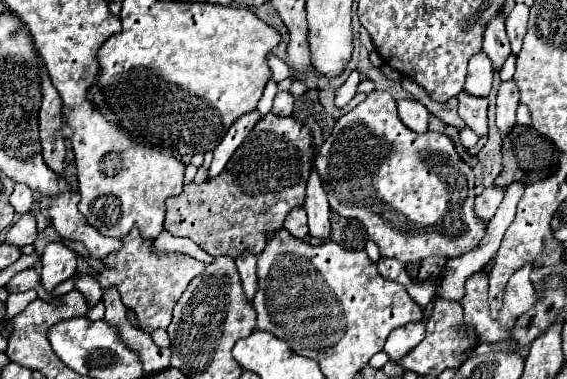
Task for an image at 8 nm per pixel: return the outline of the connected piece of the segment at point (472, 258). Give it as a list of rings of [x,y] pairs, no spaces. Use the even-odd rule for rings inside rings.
[[[521,183],[509,185],[509,187],[507,187],[507,193],[505,193],[505,199],[503,199],[503,203],[499,205],[495,217],[489,221],[487,233],[485,233],[485,237],[481,239],[481,243],[479,243],[473,251],[467,251],[465,255],[455,257],[453,261],[447,261],[447,265],[445,265],[445,269],[443,269],[441,277],[439,277],[439,283],[437,283],[437,295],[439,295],[439,297],[449,299],[449,301],[461,301],[461,297],[465,295],[465,281],[467,281],[471,275],[483,271],[483,269],[489,265],[489,261],[491,261],[491,259],[495,257],[495,253],[499,251],[501,239],[503,239],[503,235],[505,235],[509,223],[513,221],[517,203],[519,203],[519,199],[521,199],[521,191],[525,191],[525,185],[521,185]]]

